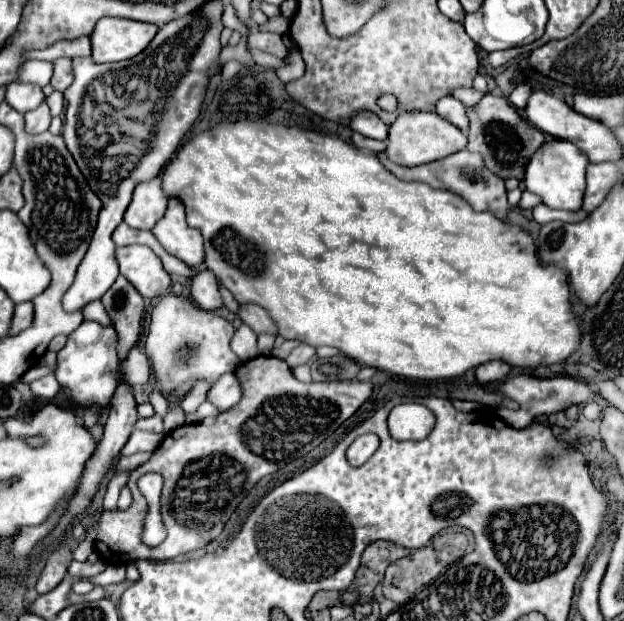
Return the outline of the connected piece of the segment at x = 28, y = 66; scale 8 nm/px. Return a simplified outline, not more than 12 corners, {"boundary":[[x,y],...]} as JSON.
{"boundary":[[27,60],[17,82],[47,86],[51,62]]}

